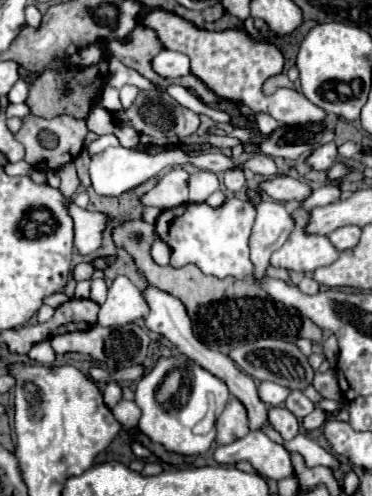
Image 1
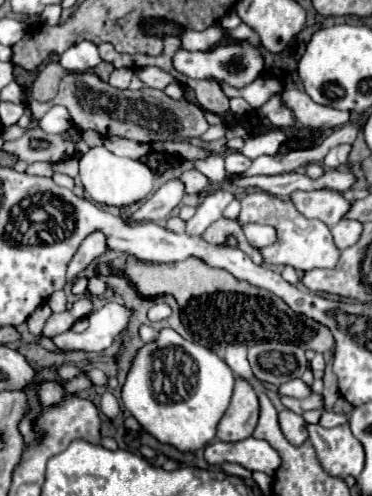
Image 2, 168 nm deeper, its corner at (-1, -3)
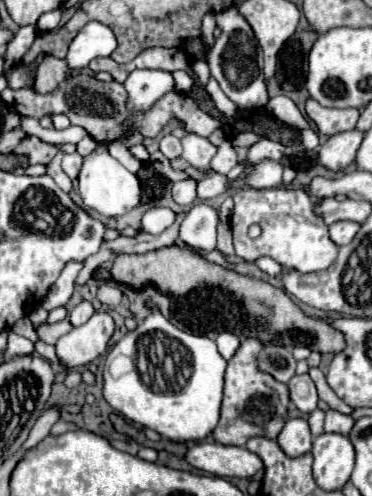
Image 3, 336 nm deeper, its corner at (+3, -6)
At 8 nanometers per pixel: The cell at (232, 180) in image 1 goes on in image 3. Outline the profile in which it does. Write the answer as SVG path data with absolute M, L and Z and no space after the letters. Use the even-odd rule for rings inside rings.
M196 204L180 224L180 240L192 248L214 250L216 248L216 224L218 212L206 204Z

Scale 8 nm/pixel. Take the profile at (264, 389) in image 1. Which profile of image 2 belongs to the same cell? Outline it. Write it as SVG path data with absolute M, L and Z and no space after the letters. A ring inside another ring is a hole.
M298 379L298 381L288 381L278 387L280 397L294 397L294 399L304 399L310 395L310 389Z

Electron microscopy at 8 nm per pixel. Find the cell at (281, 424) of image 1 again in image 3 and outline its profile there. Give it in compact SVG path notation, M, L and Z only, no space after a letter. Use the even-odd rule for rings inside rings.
M302 418L286 420L276 442L284 450L284 454L290 458L298 458L298 456L310 452L312 450L312 434L310 434L308 422Z

